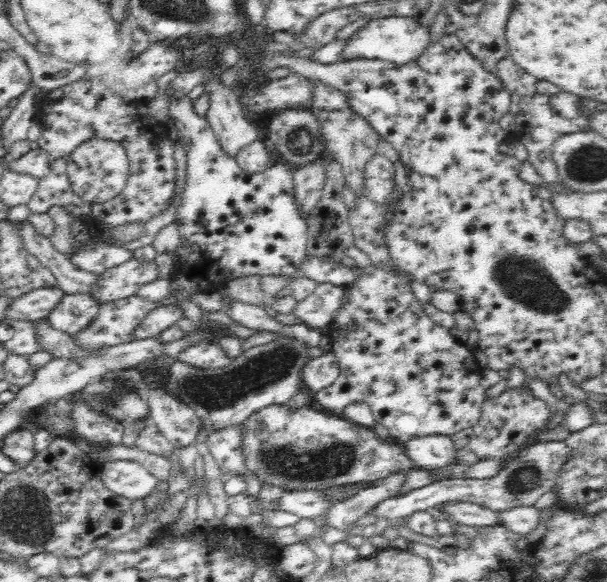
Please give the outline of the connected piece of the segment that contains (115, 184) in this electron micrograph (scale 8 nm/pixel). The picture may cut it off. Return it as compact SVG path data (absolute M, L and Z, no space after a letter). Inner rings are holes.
M94 137L78 143L78 147L68 157L67 174L74 193L82 200L93 204L104 203L116 197L127 185L131 174L130 161L120 143Z

